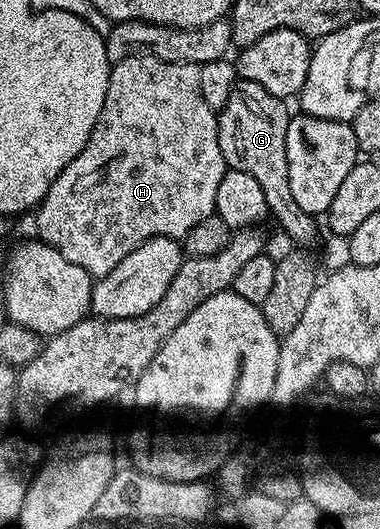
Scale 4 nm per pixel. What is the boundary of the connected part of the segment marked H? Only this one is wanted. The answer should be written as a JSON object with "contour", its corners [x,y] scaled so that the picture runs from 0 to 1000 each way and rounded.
{"contour":[[[353,102],[329,113],[300,119],[287,144],[287,166],[276,174],[276,197],[266,197],[266,219],[255,219],[255,234],[205,295],[174,314],[139,340],[129,363],[116,371],[89,406],[92,420],[103,425],[100,448],[126,457],[171,491],[203,499],[203,507],[224,507],[224,514],[239,518],[242,527],[271,526],[339,476],[350,476],[374,457],[397,450],[458,450],[476,454],[508,431],[508,423],[529,423],[550,406],[566,403],[566,380],[571,378],[571,353],[582,350],[582,333],[603,319],[595,302],[582,295],[582,272],[576,270],[576,227],[568,210],[539,197],[539,181],[529,181],[529,144],[524,125],[511,117],[437,117],[411,110],[405,102]]]}

